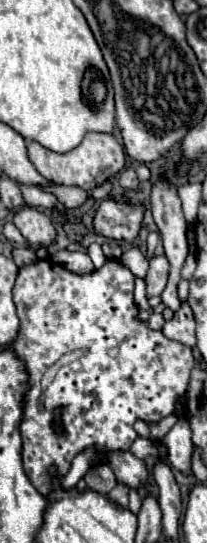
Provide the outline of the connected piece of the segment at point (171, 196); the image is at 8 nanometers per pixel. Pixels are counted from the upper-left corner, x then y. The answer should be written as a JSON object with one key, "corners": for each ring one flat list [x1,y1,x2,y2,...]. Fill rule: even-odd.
{"corners":[[160,179,152,185,152,215,154,215,154,221,160,229,160,235,162,235,162,241,164,241,164,249,166,249,166,257,170,261,170,279,168,279,168,285,166,289,162,291,160,299,162,303,172,309,174,313,180,309,180,299,178,299,178,293,176,293,176,287,178,287,178,281,180,281,180,269,184,265,184,259,188,255,188,241,186,241,186,219,182,215,182,207,180,207,180,197,178,197,178,191,176,187,166,181,166,179]]}

